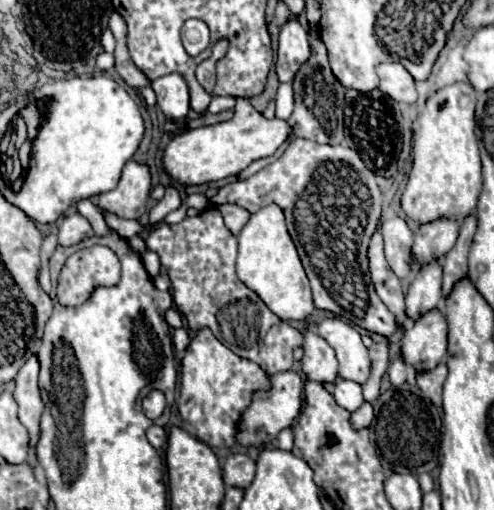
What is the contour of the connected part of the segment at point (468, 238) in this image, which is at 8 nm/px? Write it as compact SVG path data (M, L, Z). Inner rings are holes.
M471 213L461 223L457 243L443 257L443 295L447 295L451 291L451 287L459 279L463 279L465 273L467 273L467 257L469 257L469 247L473 243L475 229L477 229L477 215Z

